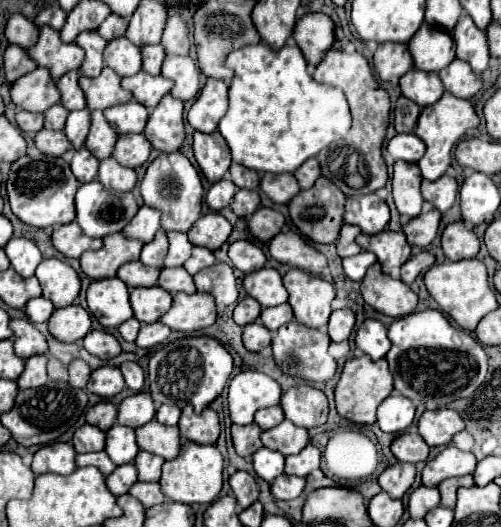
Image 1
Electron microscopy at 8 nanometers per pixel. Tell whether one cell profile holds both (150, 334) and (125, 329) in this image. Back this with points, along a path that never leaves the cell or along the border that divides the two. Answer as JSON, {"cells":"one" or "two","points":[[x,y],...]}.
{"cells":"two","points":[[135,342],[137,335],[139,334],[140,328],[142,327],[142,324]]}

